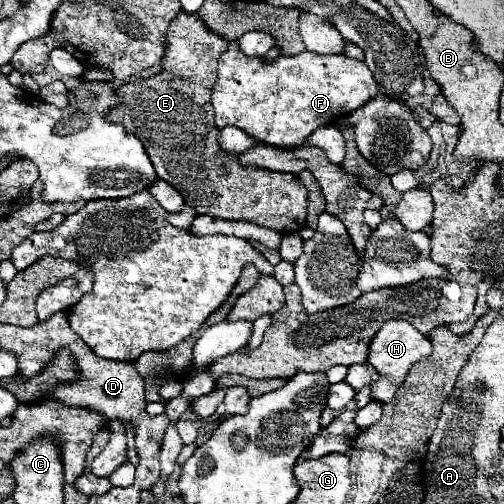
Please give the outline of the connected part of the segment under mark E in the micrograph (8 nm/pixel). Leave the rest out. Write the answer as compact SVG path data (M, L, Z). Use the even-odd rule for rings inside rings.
M179 13L167 31L167 49L165 49L165 67L161 73L149 79L137 79L121 85L117 95L121 97L119 107L111 109L109 121L125 125L129 133L139 137L147 147L147 153L153 161L153 167L159 179L173 185L197 213L211 213L223 219L243 219L269 227L281 233L297 233L305 227L305 209L307 197L305 187L299 183L297 175L265 171L261 167L247 167L239 161L239 155L227 153L219 145L219 129L213 121L211 91L217 79L217 59L227 49L227 41L211 33L197 15Z

